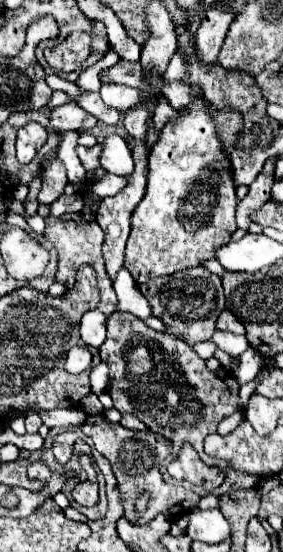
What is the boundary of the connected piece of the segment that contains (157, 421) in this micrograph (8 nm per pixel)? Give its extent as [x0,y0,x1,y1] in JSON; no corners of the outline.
[100,312,260,496]

